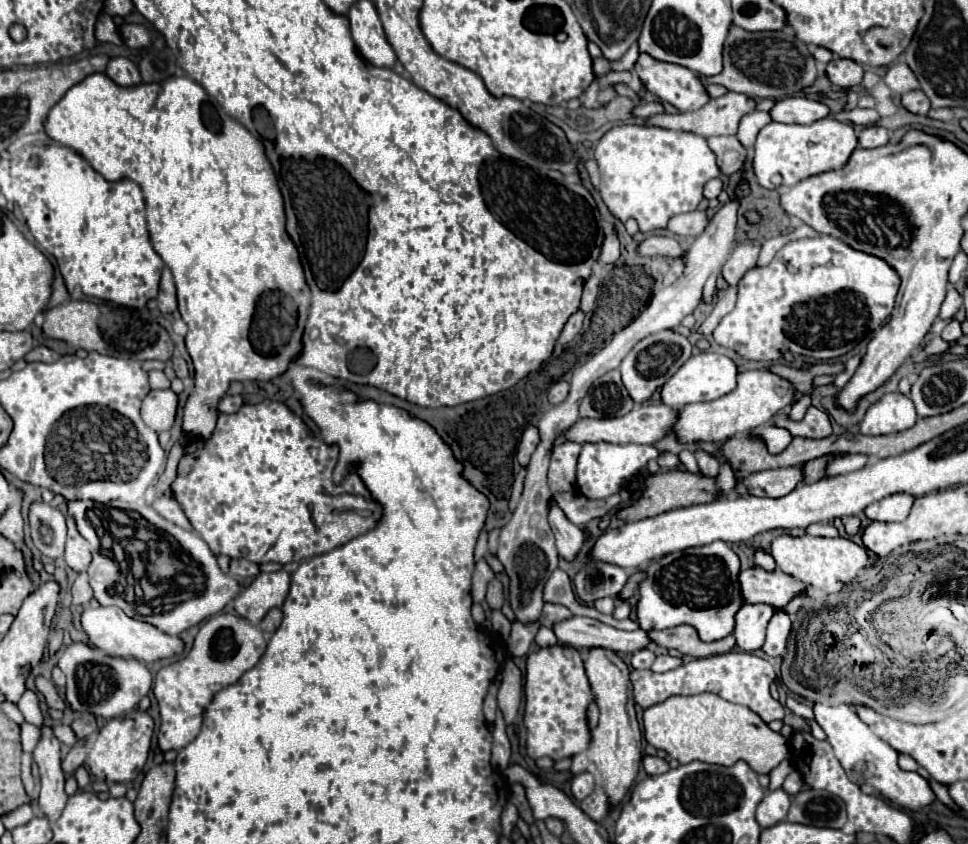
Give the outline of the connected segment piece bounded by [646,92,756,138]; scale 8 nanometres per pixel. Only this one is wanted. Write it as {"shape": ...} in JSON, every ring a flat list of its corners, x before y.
{"shape":[[728,92,720,98,710,100,706,106,694,112,678,112,678,114,652,114,646,118,646,124,660,126,668,130,692,132,704,138,720,136,720,134,736,134,738,122,744,114,752,112,756,102,750,96]]}

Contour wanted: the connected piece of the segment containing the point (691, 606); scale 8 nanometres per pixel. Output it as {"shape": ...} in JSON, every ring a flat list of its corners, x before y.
{"shape":[[716,540,706,546,666,554,652,560,646,566,646,572,648,578,640,584,640,602,636,606,642,630,650,632,690,624,704,642,714,642,732,634,736,608,740,608,744,600,740,600,740,584,736,584,740,560,726,542]]}

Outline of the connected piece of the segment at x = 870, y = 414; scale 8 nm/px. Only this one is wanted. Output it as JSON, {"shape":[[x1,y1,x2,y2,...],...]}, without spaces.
{"shape":[[890,392,868,408,864,420,860,422,860,432,864,434,902,432,912,428,916,420,918,414,912,400,900,392]]}

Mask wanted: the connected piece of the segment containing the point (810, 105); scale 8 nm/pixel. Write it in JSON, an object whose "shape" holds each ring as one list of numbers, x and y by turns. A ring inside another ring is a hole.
{"shape":[[794,96,776,100,774,108,770,110,774,122,788,122,788,124,812,124,828,116,828,108,822,102,808,100,806,96]]}

